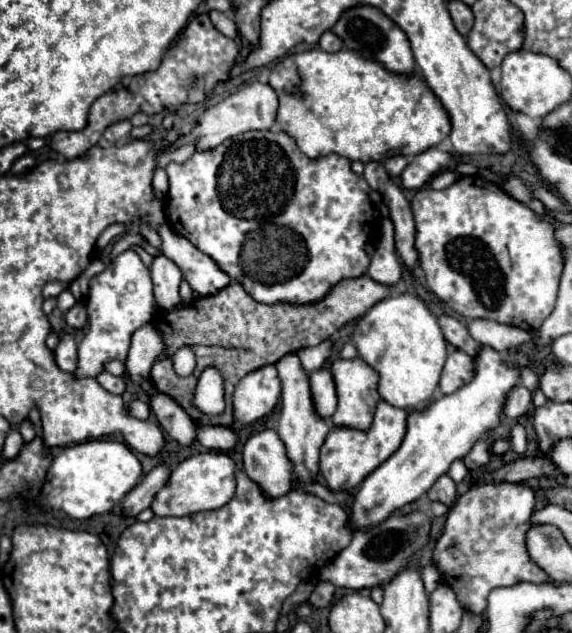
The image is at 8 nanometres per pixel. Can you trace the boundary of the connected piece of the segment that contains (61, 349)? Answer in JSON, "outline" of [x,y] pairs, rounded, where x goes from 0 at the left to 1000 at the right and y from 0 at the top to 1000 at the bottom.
{"outline":[[[105,524],[101,531],[105,531],[105,540],[101,540],[101,550],[98,550],[98,575],[115,588],[129,588],[133,575],[136,575],[136,559],[133,559],[136,543],[115,524]]]}

